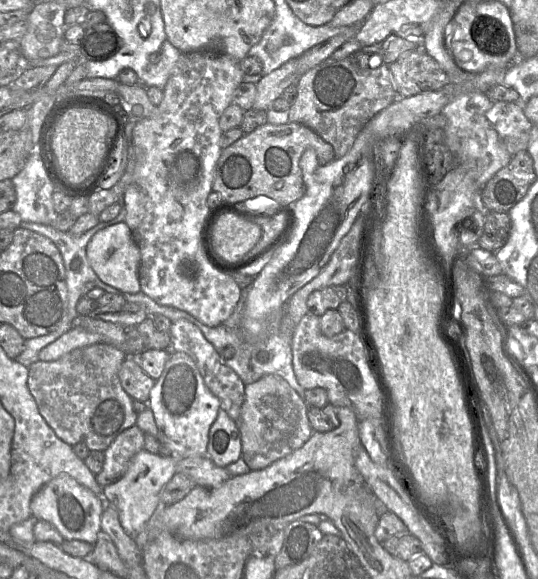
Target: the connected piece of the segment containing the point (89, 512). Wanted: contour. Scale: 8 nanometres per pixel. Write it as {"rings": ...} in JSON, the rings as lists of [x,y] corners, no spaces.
{"rings":[[[60,474],[43,486],[31,500],[32,516],[53,524],[65,540],[95,544],[101,531],[104,500],[68,474]]]}

